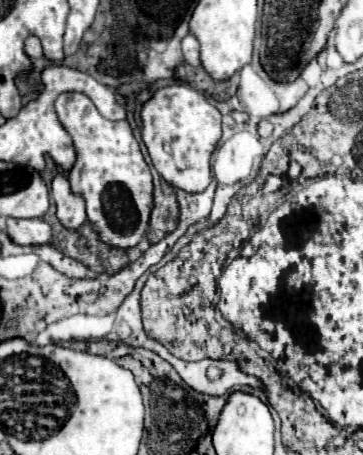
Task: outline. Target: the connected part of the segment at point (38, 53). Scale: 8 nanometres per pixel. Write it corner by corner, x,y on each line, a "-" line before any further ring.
29,35
29,37
27,37
27,41
25,41
25,51
27,51
27,55
29,55
31,59
35,59
35,57
43,57
41,43
39,43
39,39
37,39
35,35

